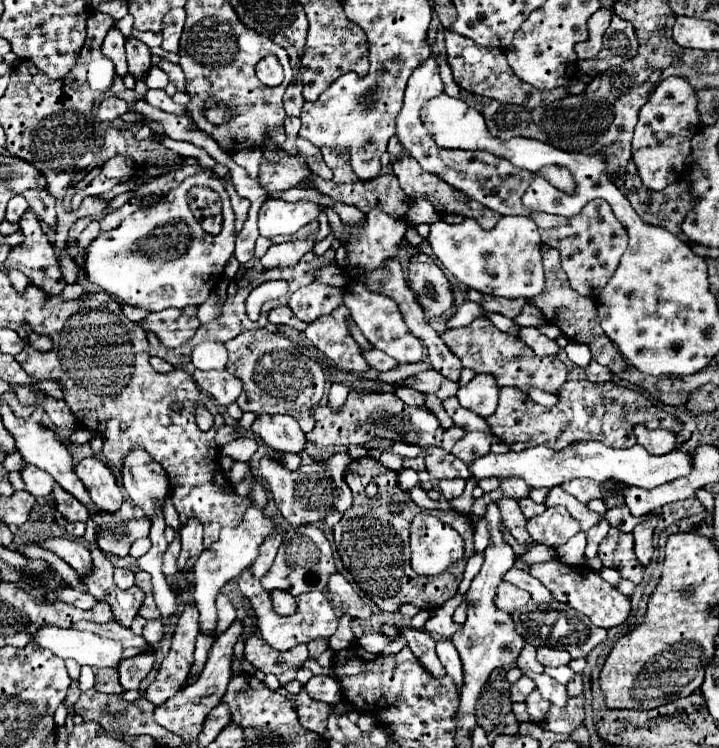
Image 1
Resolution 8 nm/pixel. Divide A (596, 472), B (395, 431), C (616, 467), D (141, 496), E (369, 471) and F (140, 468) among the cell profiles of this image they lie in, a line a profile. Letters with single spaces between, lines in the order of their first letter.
A C
B
D F
E

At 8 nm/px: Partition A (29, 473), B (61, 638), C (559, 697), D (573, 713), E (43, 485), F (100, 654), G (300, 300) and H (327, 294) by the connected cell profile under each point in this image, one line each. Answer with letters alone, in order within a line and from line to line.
A E
B F
C
D
G H

